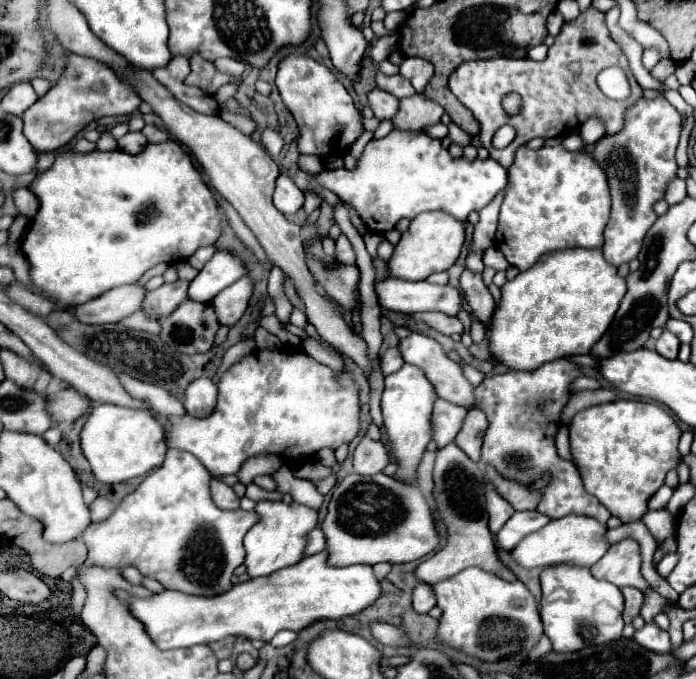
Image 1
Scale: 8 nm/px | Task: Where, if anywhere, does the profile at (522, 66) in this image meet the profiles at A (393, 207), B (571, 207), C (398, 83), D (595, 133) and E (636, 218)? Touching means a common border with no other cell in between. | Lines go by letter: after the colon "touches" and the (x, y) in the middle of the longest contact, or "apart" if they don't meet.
A: touches (498, 163)
B: touches (514, 155)
C: apart
D: touches (598, 119)
E: touches (623, 115)

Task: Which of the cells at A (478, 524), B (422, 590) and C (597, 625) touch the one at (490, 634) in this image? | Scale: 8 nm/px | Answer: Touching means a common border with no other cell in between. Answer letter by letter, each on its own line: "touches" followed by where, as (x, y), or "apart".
A: touches (479, 568)
B: touches (434, 595)
C: touches (540, 618)

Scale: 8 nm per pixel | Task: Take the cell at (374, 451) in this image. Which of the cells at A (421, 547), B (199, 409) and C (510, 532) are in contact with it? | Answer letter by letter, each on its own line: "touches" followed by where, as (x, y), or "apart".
A: touches (368, 474)
B: apart
C: apart

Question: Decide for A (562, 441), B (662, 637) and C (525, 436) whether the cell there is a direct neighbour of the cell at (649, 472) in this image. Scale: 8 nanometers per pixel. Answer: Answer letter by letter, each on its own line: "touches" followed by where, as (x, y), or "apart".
A: touches (570, 444)
B: apart
C: touches (590, 492)

